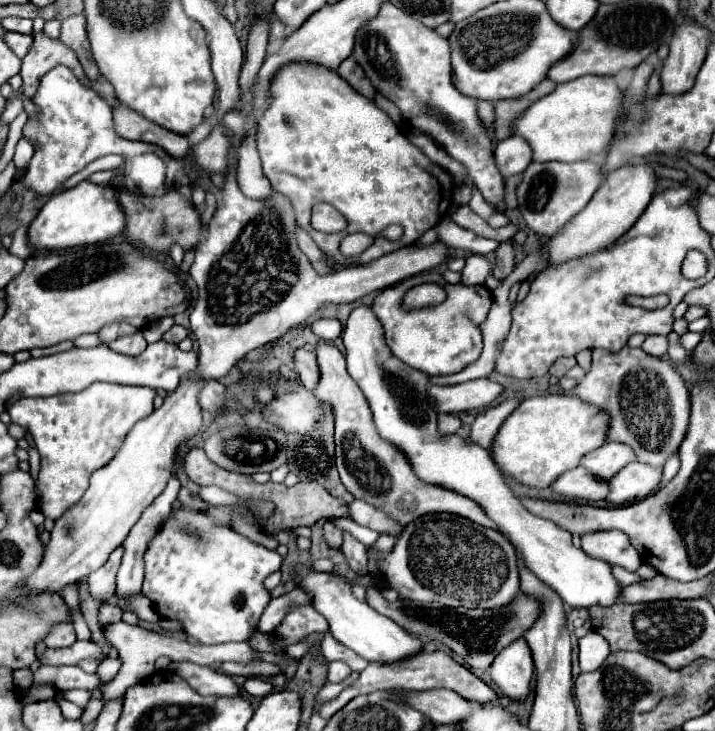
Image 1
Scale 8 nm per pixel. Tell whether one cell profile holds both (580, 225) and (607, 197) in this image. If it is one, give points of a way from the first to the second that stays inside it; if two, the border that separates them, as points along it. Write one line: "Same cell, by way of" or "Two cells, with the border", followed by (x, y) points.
Same cell, by way of (598, 214)

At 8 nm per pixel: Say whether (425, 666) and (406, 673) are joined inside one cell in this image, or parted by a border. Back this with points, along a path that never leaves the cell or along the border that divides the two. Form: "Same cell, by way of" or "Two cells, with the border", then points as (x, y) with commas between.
Same cell, by way of (421, 674)

